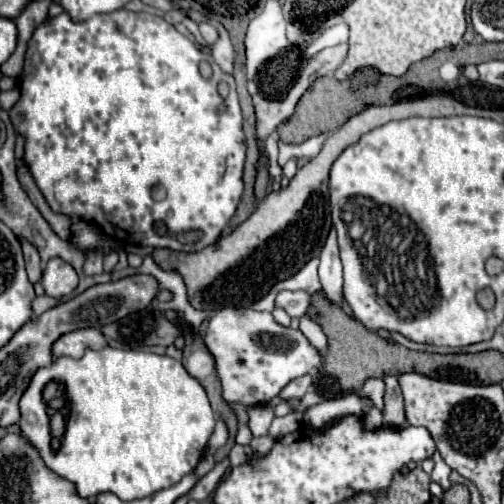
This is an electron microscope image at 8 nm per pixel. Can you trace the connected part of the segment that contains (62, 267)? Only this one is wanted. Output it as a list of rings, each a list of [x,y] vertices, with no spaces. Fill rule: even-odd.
[[[51,258],[43,270],[41,284],[47,296],[69,296],[77,288],[77,272],[61,258]]]

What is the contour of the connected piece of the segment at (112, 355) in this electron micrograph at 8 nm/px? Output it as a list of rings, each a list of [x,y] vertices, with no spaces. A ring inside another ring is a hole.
[[[105,346],[101,350],[87,348],[81,358],[55,358],[51,366],[37,368],[27,390],[19,400],[21,420],[19,428],[31,446],[37,448],[45,466],[55,474],[75,484],[81,498],[95,498],[111,492],[121,500],[135,500],[151,496],[153,492],[177,484],[183,476],[191,474],[203,456],[205,444],[215,428],[215,416],[209,406],[203,386],[187,374],[183,364],[169,356],[147,354],[137,350],[119,350]],[[47,382],[59,382],[65,386],[69,416],[65,422],[63,450],[51,450],[49,414],[43,402],[43,388]]]

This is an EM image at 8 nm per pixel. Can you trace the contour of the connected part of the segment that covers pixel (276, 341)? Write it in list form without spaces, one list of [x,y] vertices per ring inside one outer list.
[[[251,308],[219,310],[209,320],[203,342],[215,358],[223,398],[245,406],[269,404],[291,380],[317,370],[323,362],[301,330],[283,328],[269,312],[257,312]]]

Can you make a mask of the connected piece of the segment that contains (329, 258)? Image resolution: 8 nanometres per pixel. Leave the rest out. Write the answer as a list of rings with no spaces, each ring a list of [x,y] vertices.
[[[335,232],[329,234],[327,244],[323,246],[321,252],[321,264],[319,264],[319,280],[321,280],[321,290],[325,298],[333,304],[343,302],[343,274],[341,274],[341,260],[339,260],[339,250],[337,250],[337,238]]]

